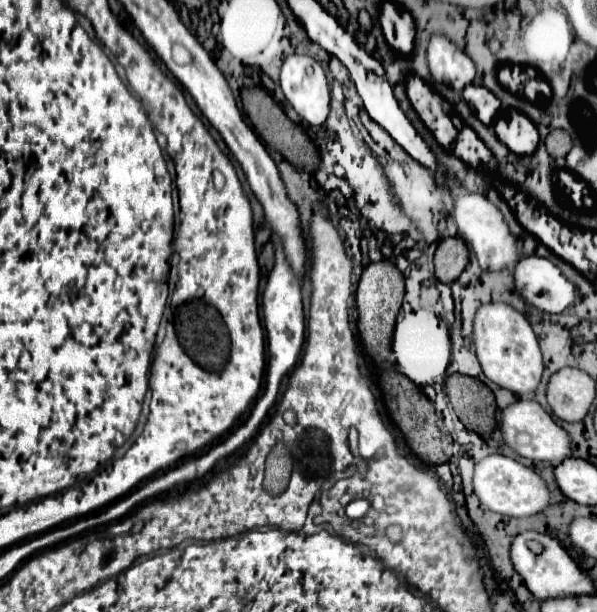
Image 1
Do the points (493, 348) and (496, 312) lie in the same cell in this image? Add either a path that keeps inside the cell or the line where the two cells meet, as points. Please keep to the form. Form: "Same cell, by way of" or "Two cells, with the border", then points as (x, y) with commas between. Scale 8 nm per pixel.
Same cell, by way of (495, 330)

